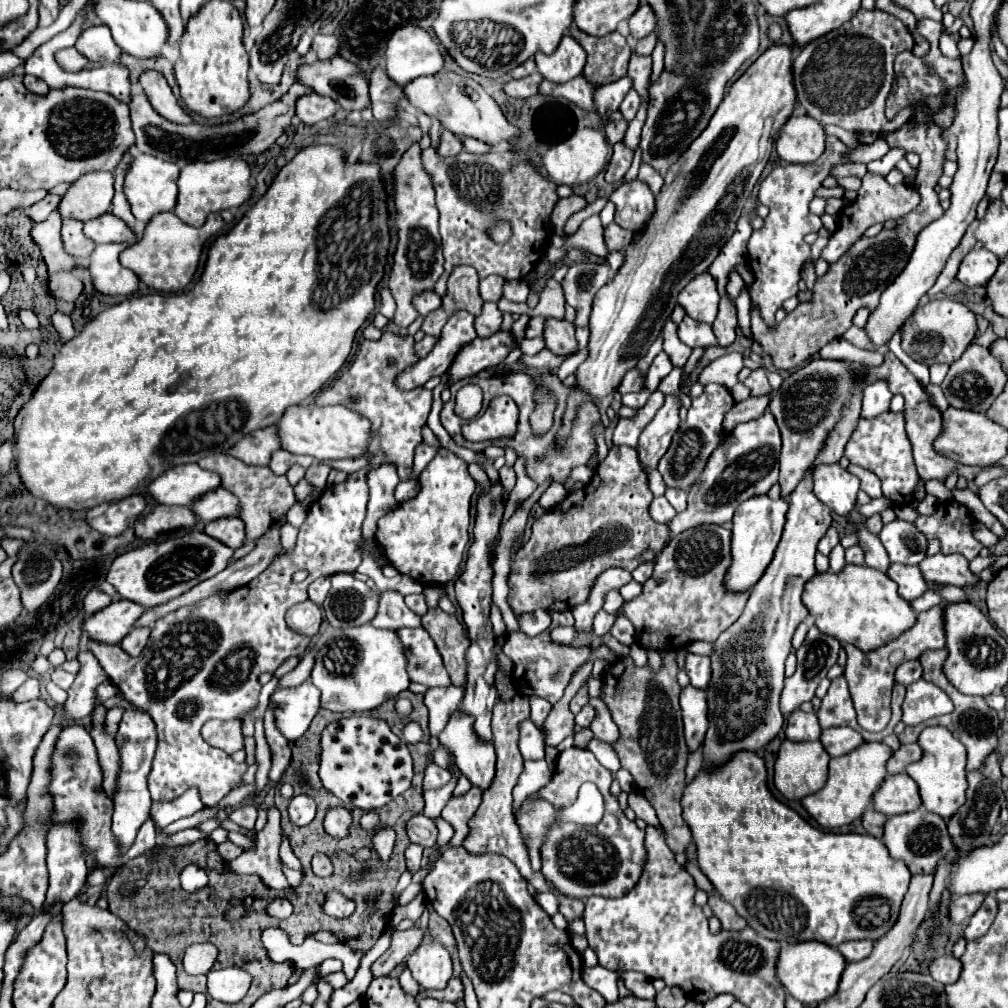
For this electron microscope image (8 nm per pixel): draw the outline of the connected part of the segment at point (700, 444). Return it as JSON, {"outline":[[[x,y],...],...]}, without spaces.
{"outline":[[[708,384],[704,394],[692,400],[692,408],[688,410],[686,422],[680,424],[678,432],[672,438],[668,452],[658,462],[658,470],[660,470],[666,486],[690,488],[698,480],[708,456],[716,450],[718,444],[722,444],[722,440],[726,436],[726,432],[722,430],[722,420],[724,420],[724,414],[732,406],[734,406],[734,398],[732,398],[730,390],[722,384]]]}

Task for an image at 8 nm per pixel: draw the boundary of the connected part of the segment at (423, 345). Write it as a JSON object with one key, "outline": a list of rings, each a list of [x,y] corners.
{"outline":[[[426,334],[420,342],[416,342],[416,344],[414,344],[414,352],[418,354],[418,358],[424,358],[424,356],[432,350],[432,346],[434,346],[434,344],[436,344],[436,338]]]}

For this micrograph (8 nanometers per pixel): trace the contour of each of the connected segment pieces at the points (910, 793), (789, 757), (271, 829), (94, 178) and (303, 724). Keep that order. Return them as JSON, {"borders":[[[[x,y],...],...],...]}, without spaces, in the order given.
{"borders":[[[[904,772],[896,776],[886,776],[882,788],[874,794],[874,808],[886,816],[912,812],[920,808],[920,804],[922,800],[918,794],[918,786]]],[[[784,740],[774,764],[774,784],[780,790],[780,794],[788,800],[802,800],[804,796],[810,796],[818,792],[828,778],[828,762],[830,756],[818,742],[790,742]]],[[[276,806],[268,810],[268,824],[256,836],[256,848],[240,854],[236,860],[226,862],[228,870],[234,874],[256,874],[264,880],[268,888],[286,890],[290,888],[280,860],[280,842],[282,842],[282,828],[280,828],[280,812]]],[[[112,172],[84,174],[64,194],[60,202],[60,212],[64,218],[76,218],[88,222],[108,212],[112,196],[114,196]]],[[[308,680],[294,688],[278,688],[270,696],[276,728],[290,742],[296,742],[310,726],[320,708],[320,690]]]]}

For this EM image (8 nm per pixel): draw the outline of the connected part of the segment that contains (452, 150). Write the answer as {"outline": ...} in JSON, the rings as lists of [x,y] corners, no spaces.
{"outline":[[[444,130],[440,134],[440,142],[436,146],[436,150],[438,150],[440,156],[456,156],[456,154],[462,152],[462,148],[464,148],[462,146],[462,140],[456,134],[452,134],[448,130]]]}

